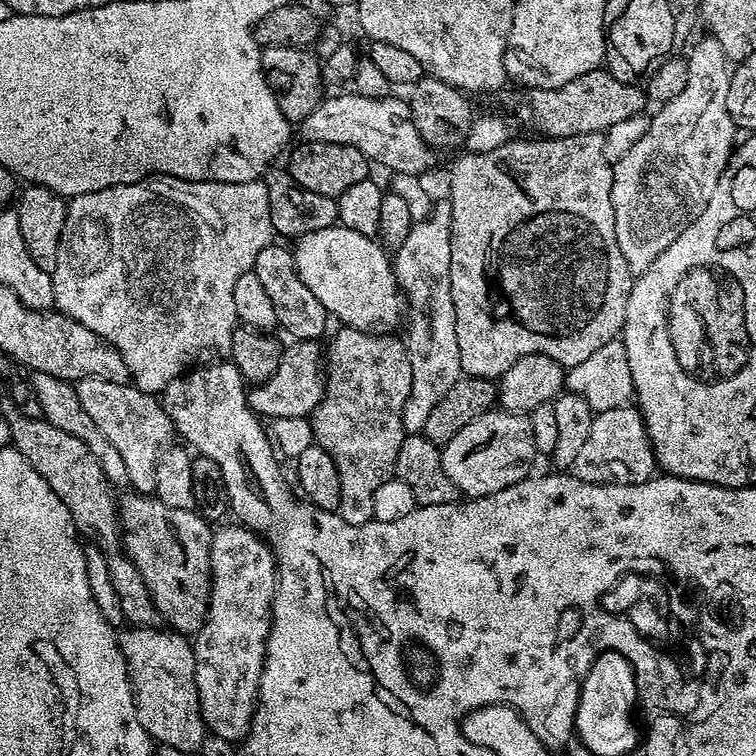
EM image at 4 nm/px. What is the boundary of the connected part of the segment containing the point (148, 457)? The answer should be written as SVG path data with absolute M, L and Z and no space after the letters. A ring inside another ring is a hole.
M97 376L77 380L75 386L78 402L82 402L94 426L98 426L118 450L122 463L126 465L128 484L136 487L133 489L137 493L155 493L156 463L162 449L169 443L167 440L174 436L172 419L166 414L163 403L153 393L138 390L131 383L106 382Z

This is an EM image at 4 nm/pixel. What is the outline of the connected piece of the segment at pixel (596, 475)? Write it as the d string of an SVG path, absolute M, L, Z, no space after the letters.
M625 406L595 413L590 435L582 450L578 450L578 458L572 464L571 471L582 482L595 484L641 484L657 475L656 455L639 408Z

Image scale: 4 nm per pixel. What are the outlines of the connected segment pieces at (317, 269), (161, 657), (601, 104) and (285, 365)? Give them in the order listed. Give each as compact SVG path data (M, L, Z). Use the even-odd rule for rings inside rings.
M341 224L323 227L297 237L296 246L292 248L295 268L299 277L311 291L314 298L321 302L329 315L340 320L345 327L358 328L364 331L390 330L399 321L403 321L406 312L406 301L399 289L393 263L384 246L371 236L362 235Z
M128 626L123 631L118 639L142 730L146 730L157 745L182 750L185 754L199 753L206 729L198 702L198 686L194 682L194 650L189 637L160 626Z
M601 66L590 70L590 74L582 74L582 78L574 78L574 82L566 82L566 86L557 88L526 88L521 87L520 92L503 93L504 104L528 127L534 128L541 137L557 140L558 138L570 138L578 134L601 134L607 132L610 126L623 122L625 118L634 118L645 111L646 92L640 84L630 82L618 82L614 74L608 72L607 67Z
M298 340L289 345L284 348L278 370L274 370L272 377L248 392L248 405L261 418L311 417L312 411L324 397L326 368L322 363L321 345L314 340Z

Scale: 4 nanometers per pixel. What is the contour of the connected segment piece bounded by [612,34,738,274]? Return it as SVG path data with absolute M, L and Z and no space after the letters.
M704 34L693 46L692 53L687 53L686 59L688 77L682 94L655 109L656 117L651 117L646 134L642 134L634 147L626 150L626 154L622 154L622 158L612 166L614 230L618 233L622 256L634 274L645 272L650 262L654 262L654 258L658 258L658 254L662 254L662 250L666 250L666 246L670 246L670 242L674 242L674 238L678 238L678 234L682 234L682 230L686 230L686 226L706 210L706 202L710 202L710 194L714 194L737 143L738 129L730 118L730 110L726 110L726 94L730 94L732 73L722 46L718 46L710 34Z

